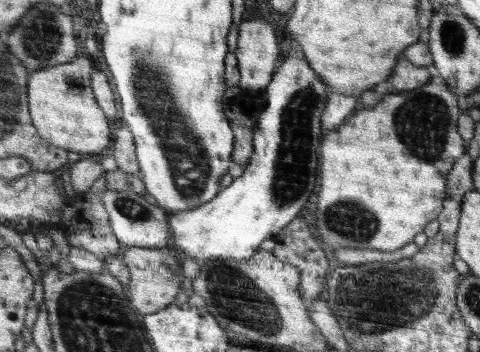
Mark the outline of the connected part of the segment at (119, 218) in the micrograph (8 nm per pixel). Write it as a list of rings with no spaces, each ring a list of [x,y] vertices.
[[[119,190],[101,192],[104,207],[107,209],[111,229],[124,248],[128,246],[161,249],[171,245],[171,228],[165,209],[152,205],[142,194],[135,191]]]

